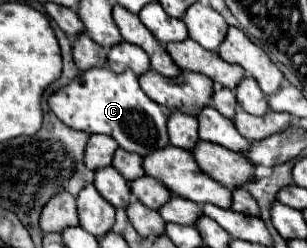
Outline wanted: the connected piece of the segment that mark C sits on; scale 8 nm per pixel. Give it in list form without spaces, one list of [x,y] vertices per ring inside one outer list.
[[[94,67],[88,69],[84,73],[78,73],[68,85],[60,87],[58,91],[54,91],[48,97],[48,105],[52,109],[52,113],[66,123],[68,127],[86,131],[86,133],[104,133],[110,135],[118,141],[118,145],[126,151],[138,153],[140,157],[144,157],[146,153],[160,149],[162,145],[168,143],[168,133],[166,133],[166,109],[158,103],[154,103],[138,85],[138,77],[134,73],[130,73],[130,69],[122,71],[122,73],[114,73],[108,67]]]

